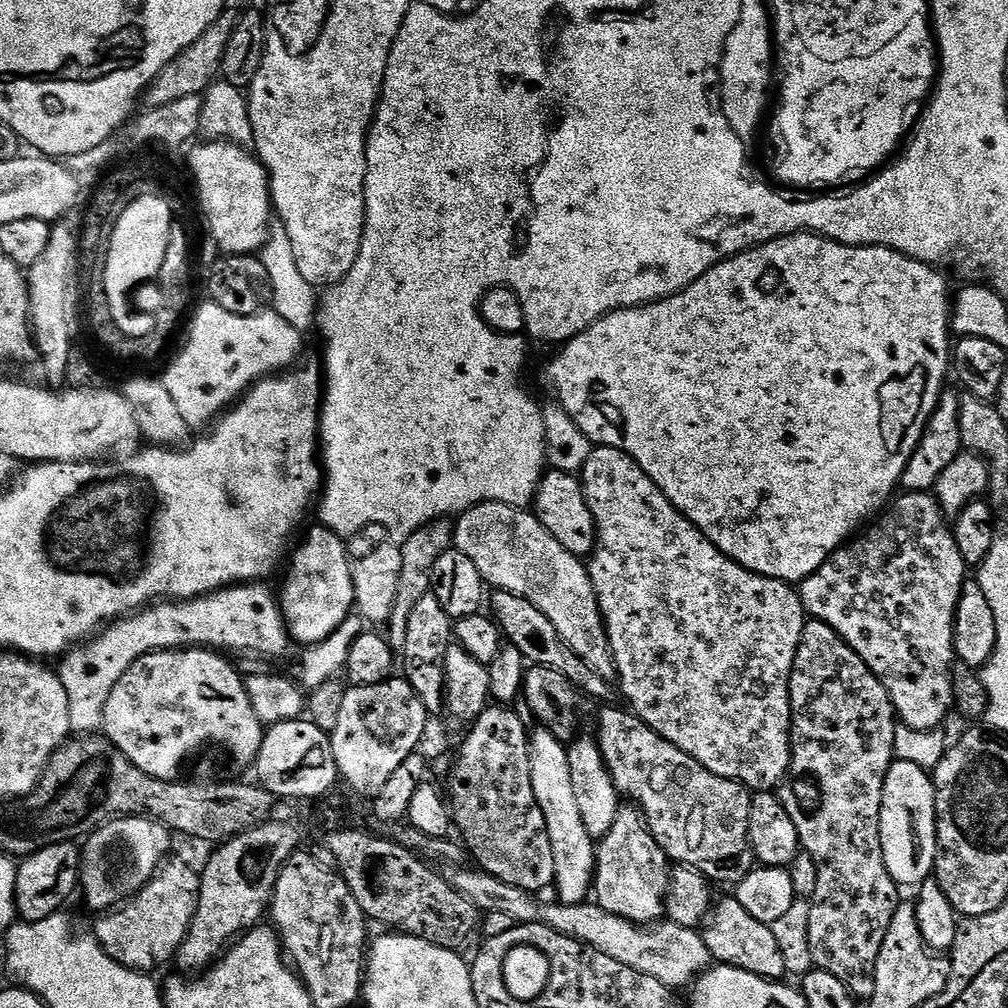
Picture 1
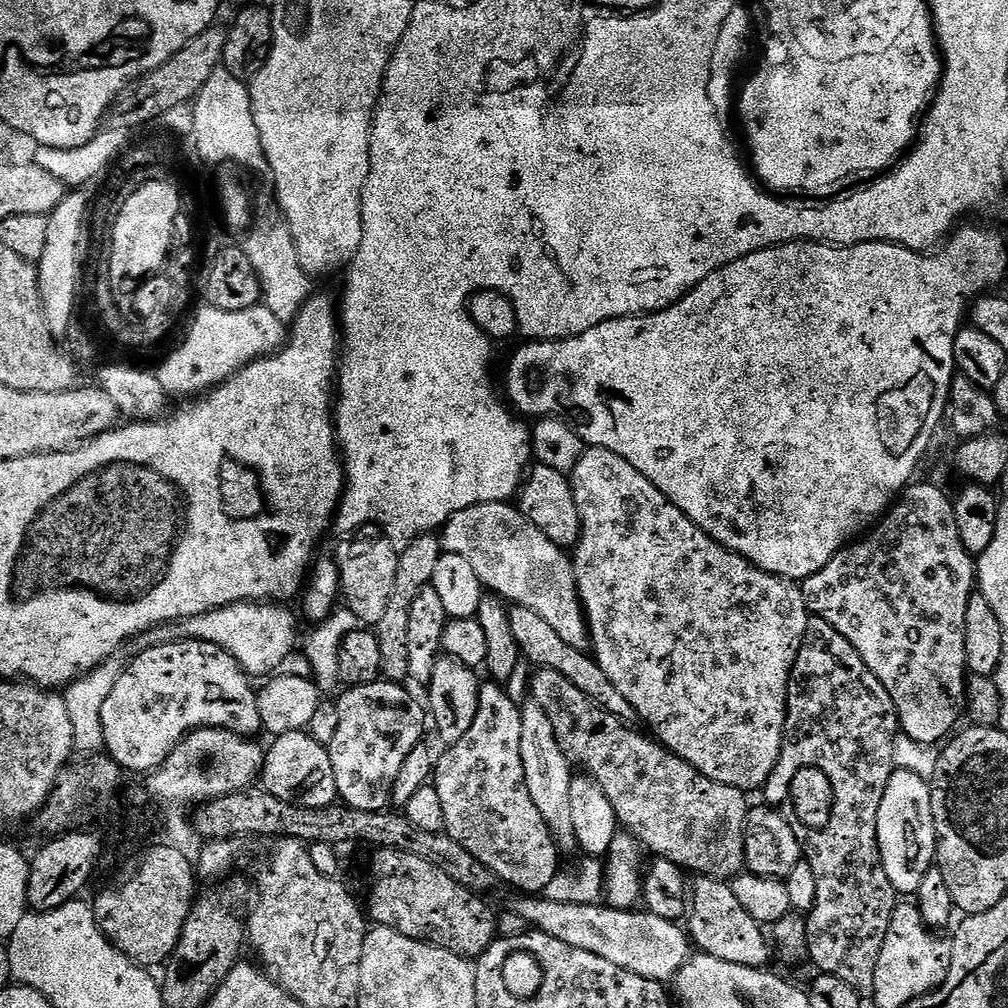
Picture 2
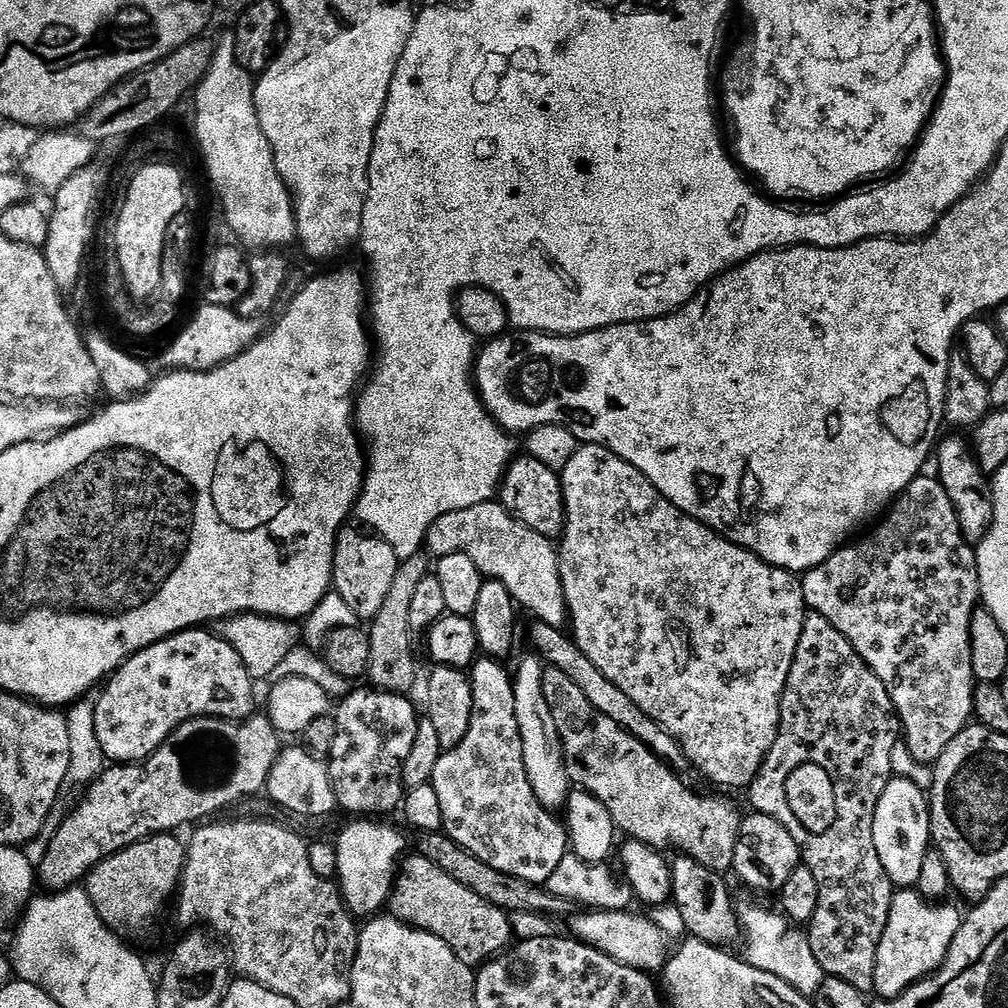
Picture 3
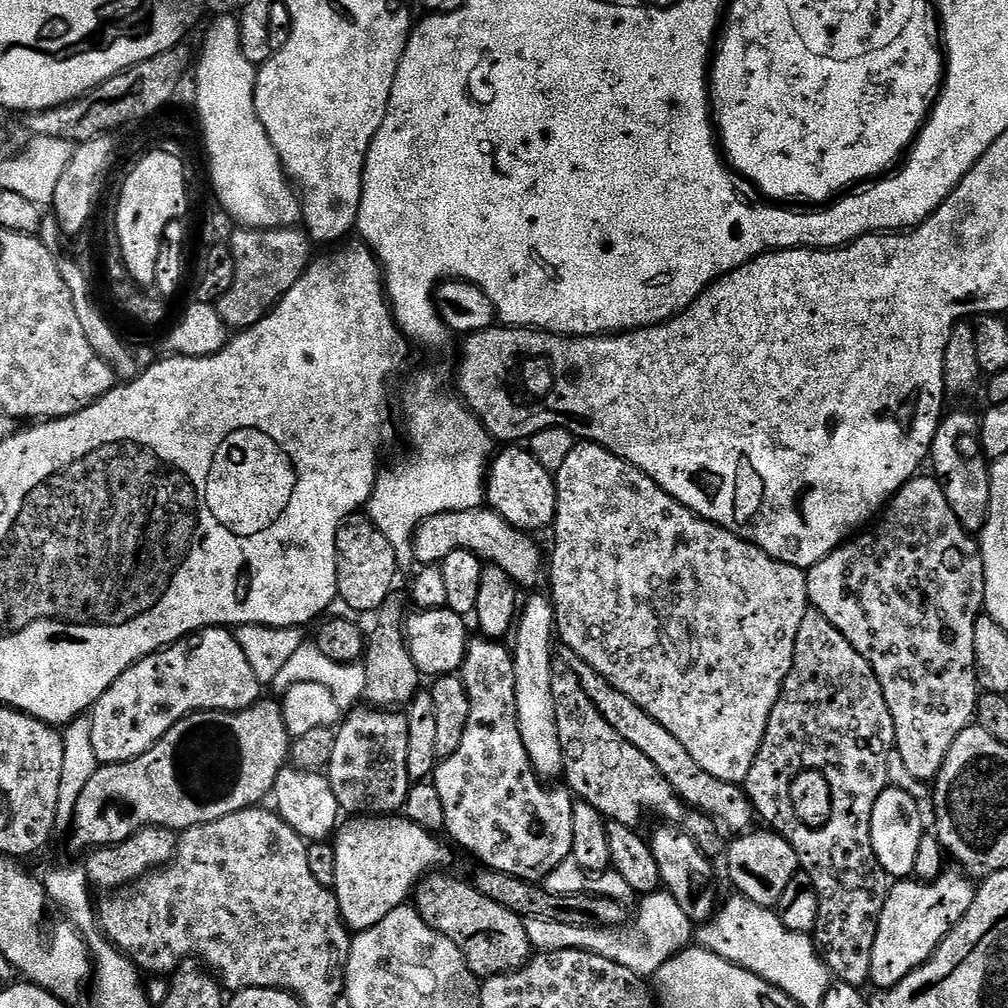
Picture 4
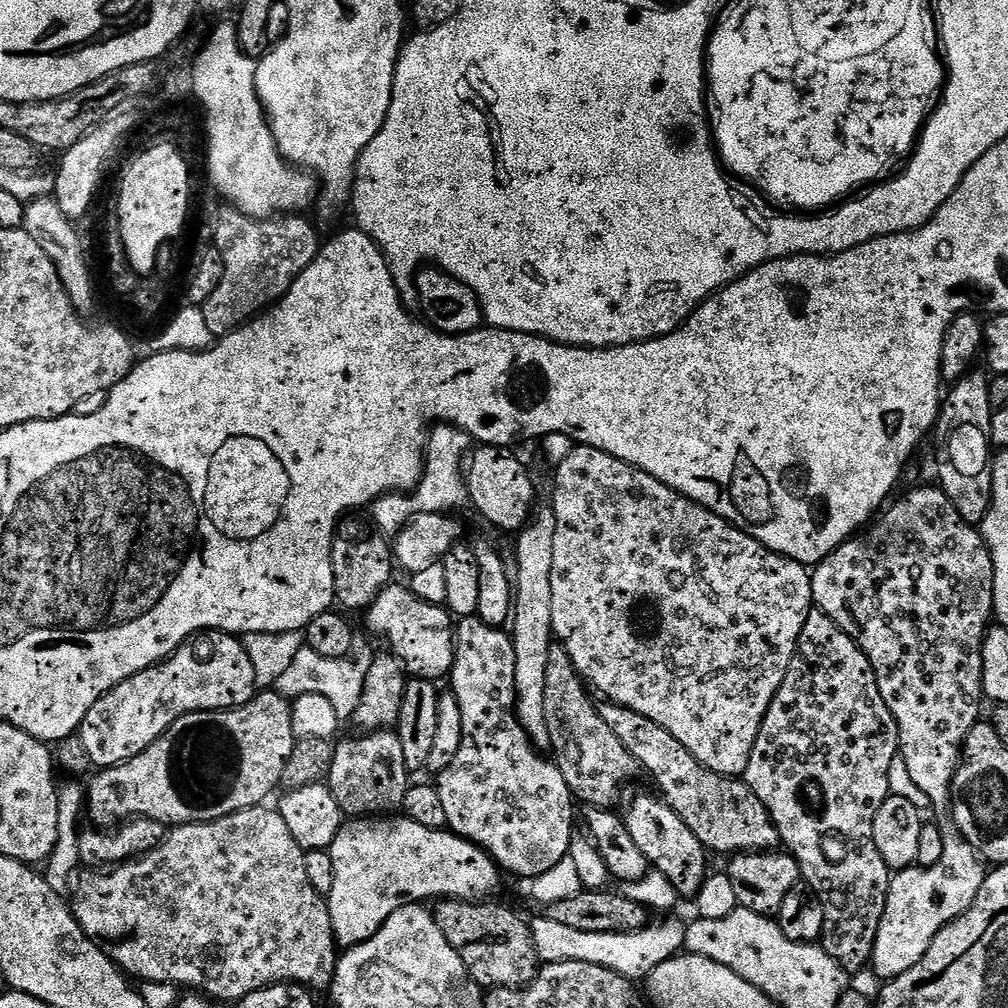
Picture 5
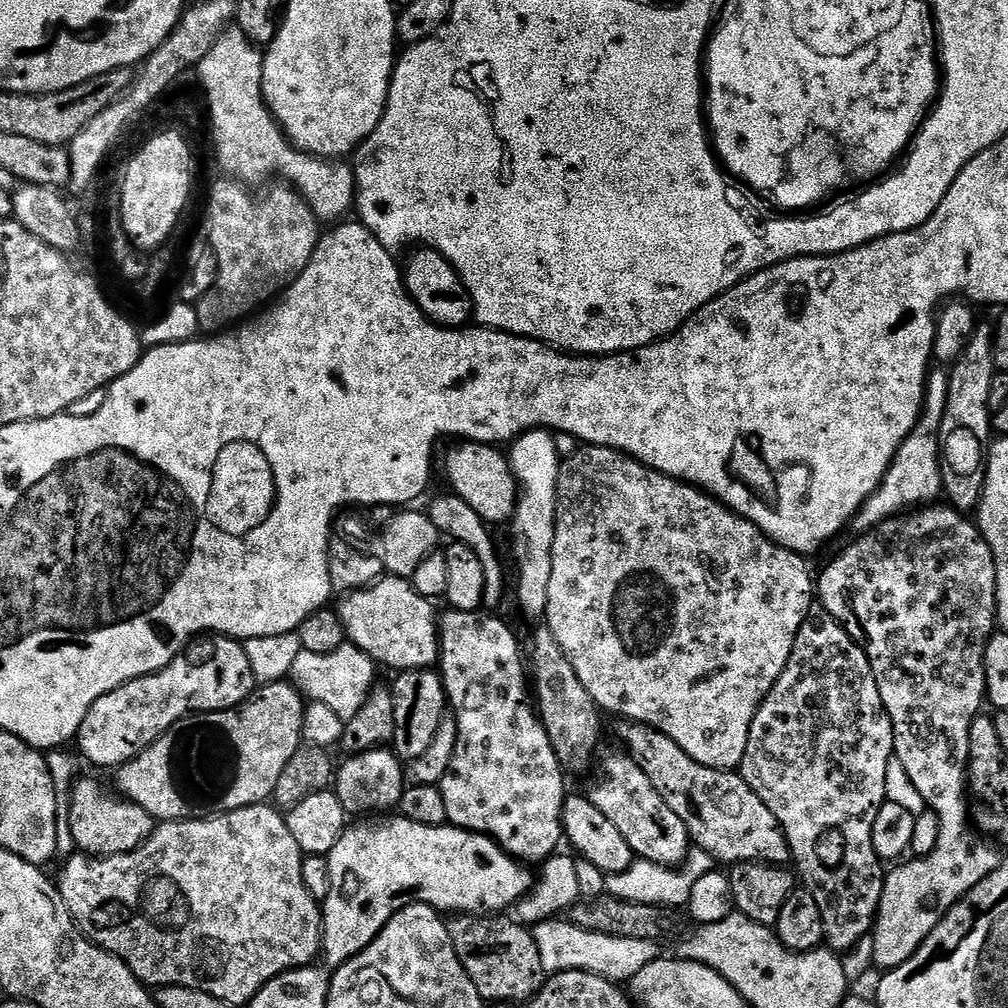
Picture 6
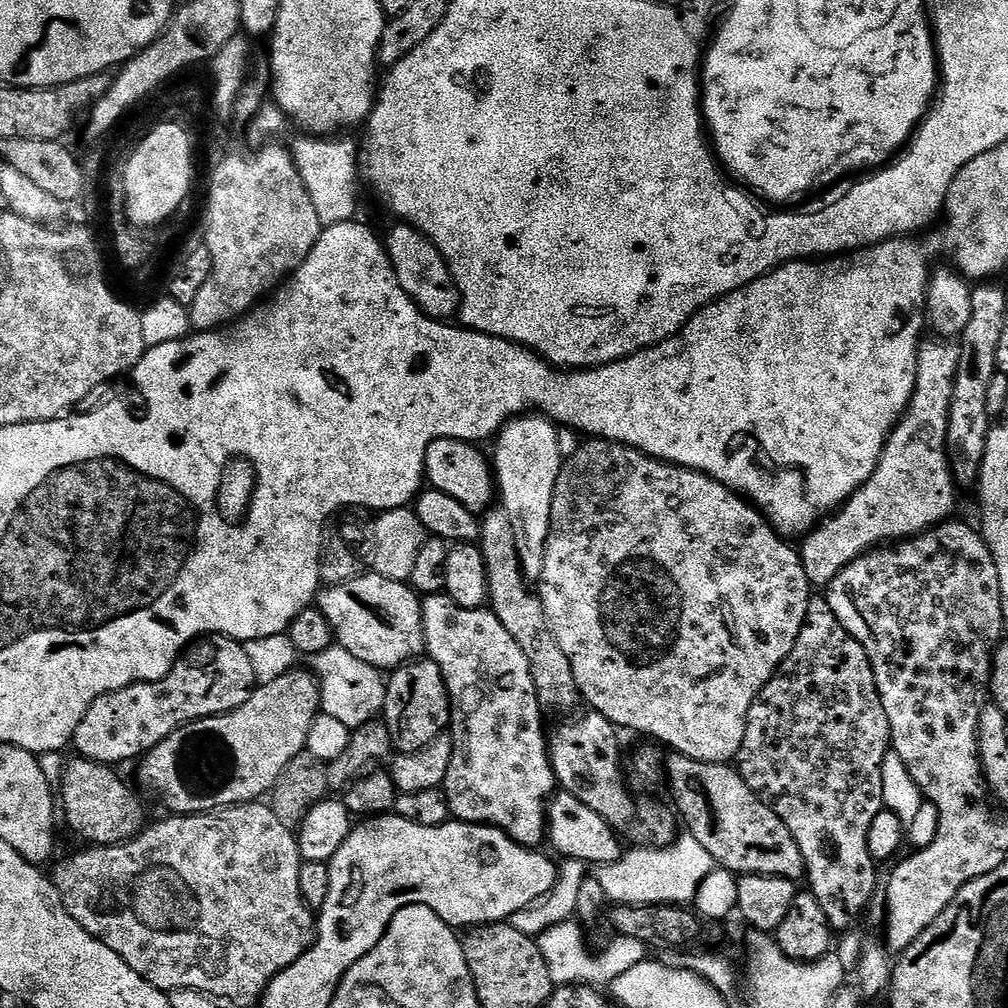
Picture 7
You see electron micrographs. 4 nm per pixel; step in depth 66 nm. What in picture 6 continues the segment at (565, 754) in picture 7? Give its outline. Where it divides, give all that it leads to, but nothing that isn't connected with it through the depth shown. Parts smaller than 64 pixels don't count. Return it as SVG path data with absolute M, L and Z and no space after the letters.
M627 751L612 752L600 764L592 785L586 789L588 801L622 833L622 838L630 842L630 850L639 859L649 860L655 864L664 864L668 868L683 865L687 861L693 847L692 837L686 830L686 822L666 806L666 801L658 790L654 790L650 778L642 774L642 770Z

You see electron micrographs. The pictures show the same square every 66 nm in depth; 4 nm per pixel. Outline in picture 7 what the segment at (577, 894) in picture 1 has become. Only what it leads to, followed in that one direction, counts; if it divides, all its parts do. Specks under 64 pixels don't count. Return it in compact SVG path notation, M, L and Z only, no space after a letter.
M525 414L509 420L495 441L494 480L498 485L498 500L510 518L510 526L514 526L514 546L518 546L524 577L530 582L539 581L546 566L554 482L558 482L562 463L560 436L556 431L557 425L547 416Z

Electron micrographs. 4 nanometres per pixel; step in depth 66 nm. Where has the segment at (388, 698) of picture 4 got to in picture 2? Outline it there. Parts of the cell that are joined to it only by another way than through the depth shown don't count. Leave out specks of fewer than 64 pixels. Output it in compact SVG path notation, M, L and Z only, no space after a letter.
M425 534L417 540L411 540L409 544L403 545L398 562L398 578L394 582L394 594L386 606L386 615L382 622L374 626L378 646L382 646L382 673L383 679L393 682L404 682L408 680L410 670L410 649L406 646L410 634L410 606L414 606L414 598L422 589L431 585L434 578L434 566L436 560L442 554L442 540L439 535Z

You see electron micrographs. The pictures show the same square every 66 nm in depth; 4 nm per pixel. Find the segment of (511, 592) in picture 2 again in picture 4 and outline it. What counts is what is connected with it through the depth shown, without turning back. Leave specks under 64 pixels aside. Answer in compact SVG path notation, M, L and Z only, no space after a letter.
M481 506L469 512L443 512L434 514L434 518L426 518L416 527L416 536L412 540L412 560L420 566L436 566L445 560L454 550L461 548L473 552L485 565L500 567L509 575L517 586L532 584L540 576L540 548L527 532L520 532L510 522L506 522L491 508Z

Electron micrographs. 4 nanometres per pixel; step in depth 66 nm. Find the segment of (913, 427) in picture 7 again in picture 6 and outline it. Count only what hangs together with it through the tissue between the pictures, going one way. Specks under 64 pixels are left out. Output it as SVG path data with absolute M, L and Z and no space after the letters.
M929 371L928 388L924 392L924 409L920 412L914 430L908 435L906 442L902 442L898 454L892 459L892 465L886 470L878 490L868 496L868 501L856 513L854 528L857 528L857 533L863 534L894 516L931 505L941 499L944 479L940 477L940 427L942 414L946 410L947 393L948 372Z

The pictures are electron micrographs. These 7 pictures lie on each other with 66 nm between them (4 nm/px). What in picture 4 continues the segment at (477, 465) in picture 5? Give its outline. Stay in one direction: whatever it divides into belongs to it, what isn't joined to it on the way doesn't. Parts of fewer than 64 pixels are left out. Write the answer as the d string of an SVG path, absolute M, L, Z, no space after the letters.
M504 446L487 468L486 504L520 532L537 534L556 523L556 478L524 446Z

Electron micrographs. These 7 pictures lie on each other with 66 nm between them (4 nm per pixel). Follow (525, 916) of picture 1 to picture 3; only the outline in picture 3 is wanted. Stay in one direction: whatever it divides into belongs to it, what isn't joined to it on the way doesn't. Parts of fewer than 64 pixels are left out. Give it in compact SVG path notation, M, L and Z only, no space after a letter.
M580 910L567 921L569 922L567 931L583 944L597 948L602 954L626 966L637 968L639 972L659 973L667 964L670 955L669 937L664 936L662 930L658 930L656 923L647 915L635 916L634 913L632 910L623 912Z

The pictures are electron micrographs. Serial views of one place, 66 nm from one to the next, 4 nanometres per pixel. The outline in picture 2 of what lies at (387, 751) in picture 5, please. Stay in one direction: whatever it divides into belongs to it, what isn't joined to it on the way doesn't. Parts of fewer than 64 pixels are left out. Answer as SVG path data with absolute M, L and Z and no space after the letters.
M383 678L373 684L358 684L338 700L338 731L328 743L334 766L336 795L354 810L382 812L392 804L394 782L406 754L419 746L424 737L426 708L404 689L405 685Z

